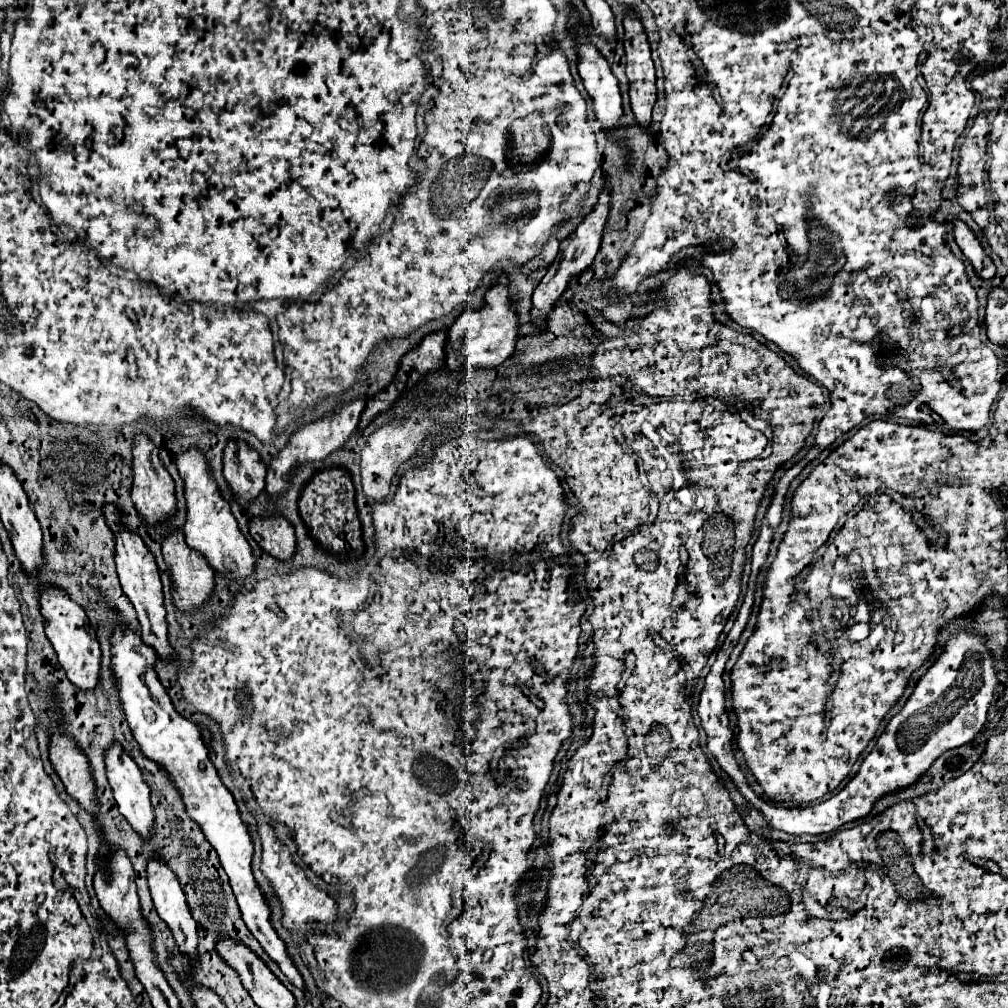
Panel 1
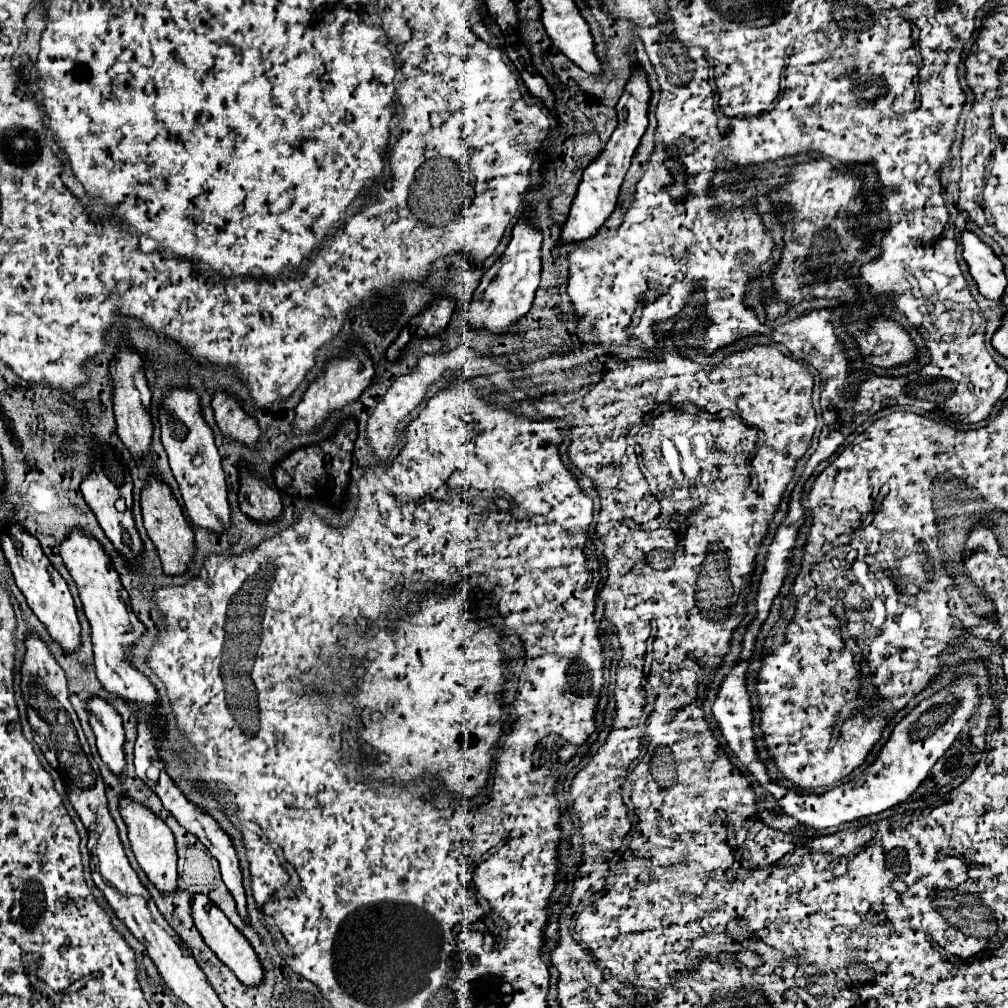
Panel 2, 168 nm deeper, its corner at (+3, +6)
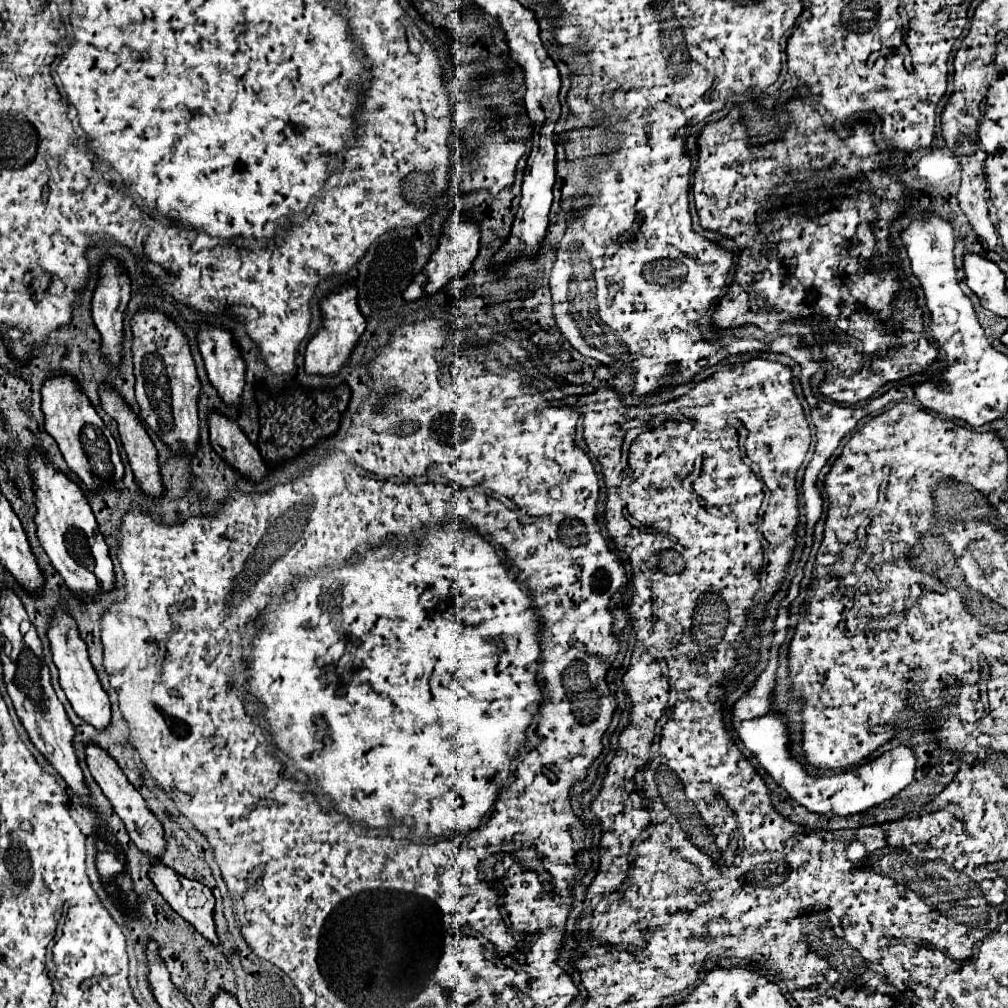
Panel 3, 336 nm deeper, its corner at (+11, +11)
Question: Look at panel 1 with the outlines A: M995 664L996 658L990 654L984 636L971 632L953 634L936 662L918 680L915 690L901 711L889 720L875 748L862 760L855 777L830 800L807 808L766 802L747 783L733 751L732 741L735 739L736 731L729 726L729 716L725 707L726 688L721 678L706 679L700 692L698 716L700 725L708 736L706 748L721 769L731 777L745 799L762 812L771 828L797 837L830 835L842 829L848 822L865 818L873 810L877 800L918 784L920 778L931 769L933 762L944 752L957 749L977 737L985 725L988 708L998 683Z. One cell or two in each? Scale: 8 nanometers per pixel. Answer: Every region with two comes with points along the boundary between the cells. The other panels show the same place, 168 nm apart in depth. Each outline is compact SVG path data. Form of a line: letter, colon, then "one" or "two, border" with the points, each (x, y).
A: one

